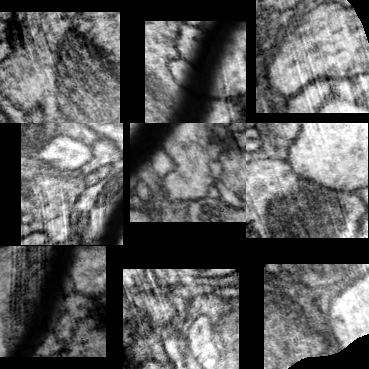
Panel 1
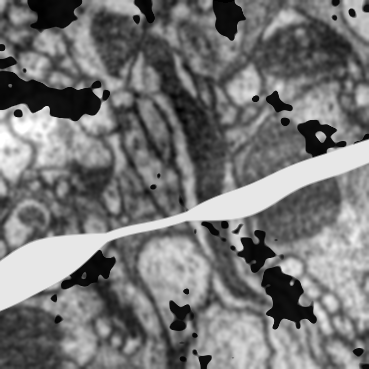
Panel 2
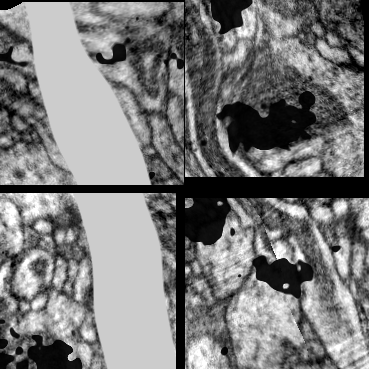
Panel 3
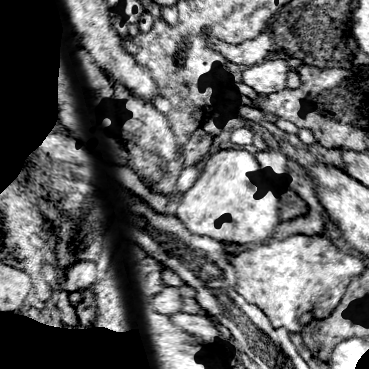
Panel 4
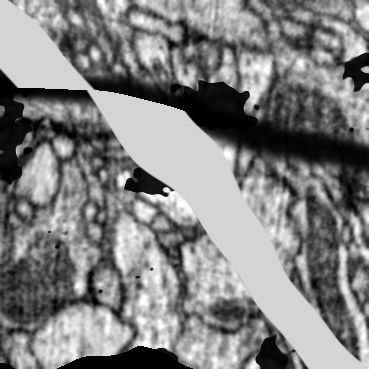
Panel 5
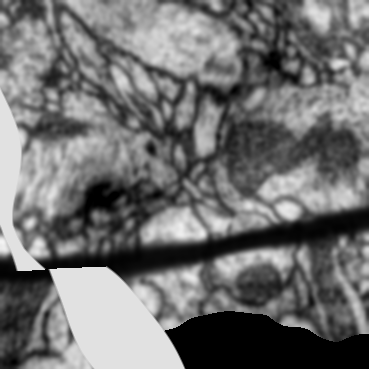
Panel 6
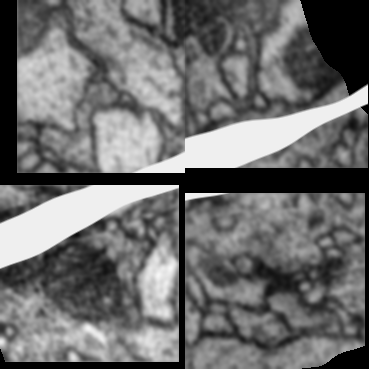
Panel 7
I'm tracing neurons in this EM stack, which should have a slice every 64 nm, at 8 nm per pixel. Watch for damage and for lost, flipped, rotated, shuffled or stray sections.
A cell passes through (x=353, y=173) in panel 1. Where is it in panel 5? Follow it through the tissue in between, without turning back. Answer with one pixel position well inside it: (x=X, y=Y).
(x=80, y=342)

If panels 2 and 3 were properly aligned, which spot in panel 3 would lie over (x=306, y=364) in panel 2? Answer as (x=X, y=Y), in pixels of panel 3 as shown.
(x=330, y=286)

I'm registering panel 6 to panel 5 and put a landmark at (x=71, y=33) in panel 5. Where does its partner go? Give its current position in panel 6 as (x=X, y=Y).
(x=48, y=71)

